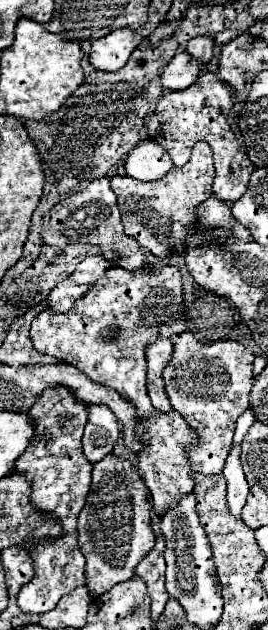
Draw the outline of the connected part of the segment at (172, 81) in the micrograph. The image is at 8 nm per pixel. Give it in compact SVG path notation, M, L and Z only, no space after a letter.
M180 53L170 61L170 65L164 67L162 85L172 91L186 89L198 79L202 69L204 69L204 63L200 63L198 59L194 59L188 53Z

